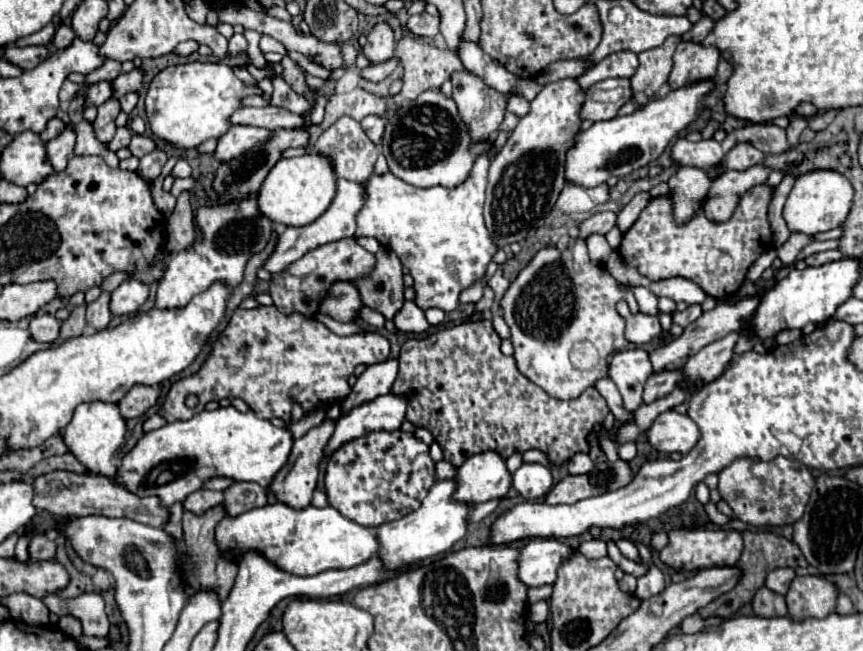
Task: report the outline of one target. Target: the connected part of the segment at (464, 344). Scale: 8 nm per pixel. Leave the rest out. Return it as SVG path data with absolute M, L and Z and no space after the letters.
M490 319L466 321L460 325L446 327L424 339L408 339L400 351L400 373L392 385L392 395L408 401L406 419L416 427L428 429L436 443L444 451L444 459L454 467L460 467L474 453L498 449L502 457L510 457L514 451L540 449L548 453L552 465L568 461L574 453L588 453L586 435L598 427L606 417L606 401L594 389L586 389L576 399L556 399L542 391L538 385L528 381L518 369L514 357L506 357L500 351L500 337L492 329Z

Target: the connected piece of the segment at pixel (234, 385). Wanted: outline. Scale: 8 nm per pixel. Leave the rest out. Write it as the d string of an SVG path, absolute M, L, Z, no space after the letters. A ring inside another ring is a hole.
M274 305L252 311L236 309L202 369L172 385L160 415L170 423L184 421L202 411L210 401L240 397L250 409L254 409L254 413L258 413L258 417L278 417L288 423L292 399L300 401L308 411L320 403L346 397L350 393L348 377L352 371L358 365L386 361L388 355L390 343L376 331L340 337L316 319L308 319L300 313L282 315ZM188 393L198 395L200 403L196 409L188 409L184 405Z

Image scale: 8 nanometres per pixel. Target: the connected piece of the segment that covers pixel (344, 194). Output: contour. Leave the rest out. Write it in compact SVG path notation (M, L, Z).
M338 179L338 191L336 197L332 201L332 205L326 209L326 213L322 213L316 221L302 225L302 227L286 227L282 235L278 235L278 245L272 253L272 257L266 261L264 269L274 273L282 273L288 265L292 265L294 261L298 261L304 253L324 245L324 243L332 243L332 241L340 241L344 237L354 237L356 233L356 215L362 209L362 205L366 203L366 185L364 183L354 183L354 181L346 181L346 179Z

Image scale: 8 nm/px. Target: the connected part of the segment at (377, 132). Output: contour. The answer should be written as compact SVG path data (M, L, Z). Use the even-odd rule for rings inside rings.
M368 115L368 117L364 117L364 119L360 121L360 125L362 125L362 129L366 131L366 135L368 135L374 143L380 143L382 133L384 133L384 121L382 121L380 117Z

